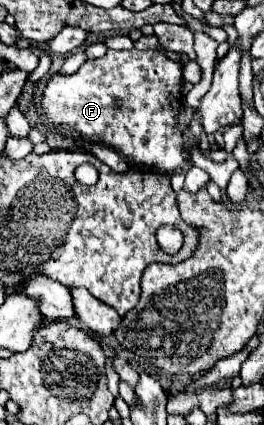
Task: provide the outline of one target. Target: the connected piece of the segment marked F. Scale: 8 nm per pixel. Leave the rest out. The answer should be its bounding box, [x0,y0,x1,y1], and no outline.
[40,49,188,175]

